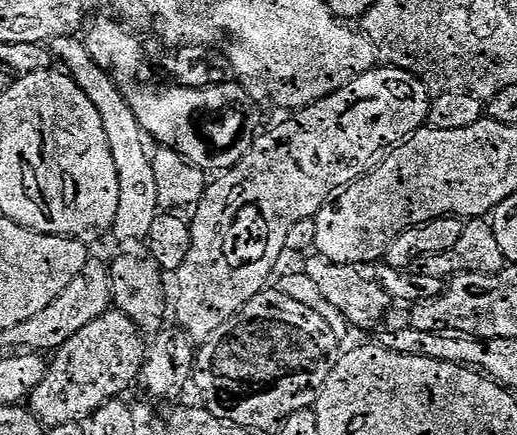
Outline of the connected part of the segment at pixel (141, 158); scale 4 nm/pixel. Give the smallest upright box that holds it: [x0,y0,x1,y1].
[52,35,159,239]

